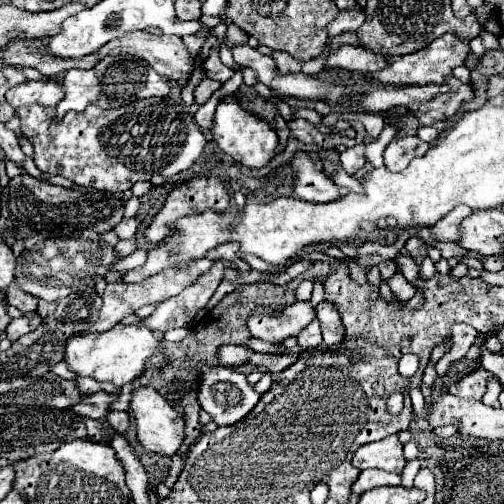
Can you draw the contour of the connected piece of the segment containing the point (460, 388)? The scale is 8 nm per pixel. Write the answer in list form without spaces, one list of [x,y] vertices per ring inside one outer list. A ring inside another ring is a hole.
[[[480,368],[459,382],[451,385],[448,388],[448,392],[461,398],[480,401],[483,395],[485,395],[487,381],[489,381],[491,377],[495,377],[495,375],[491,375],[489,371]]]

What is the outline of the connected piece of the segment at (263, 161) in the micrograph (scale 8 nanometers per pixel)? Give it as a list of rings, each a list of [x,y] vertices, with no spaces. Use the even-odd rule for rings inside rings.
[[[235,95],[223,97],[217,105],[217,113],[215,113],[215,127],[213,127],[213,139],[217,141],[219,149],[227,155],[231,155],[235,159],[235,163],[241,163],[249,169],[261,169],[267,167],[269,161],[273,159],[273,151],[279,143],[275,129],[259,119],[257,115],[253,115],[251,111],[247,111],[245,107],[241,107],[241,103],[237,101]]]

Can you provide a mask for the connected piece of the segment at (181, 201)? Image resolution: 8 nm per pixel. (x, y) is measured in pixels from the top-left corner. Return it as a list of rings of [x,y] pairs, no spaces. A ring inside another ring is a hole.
[[[199,177],[199,179],[191,179],[187,183],[181,183],[171,191],[171,195],[167,197],[163,209],[157,213],[153,223],[145,229],[145,239],[153,245],[161,243],[165,237],[169,237],[173,233],[177,219],[187,217],[187,215],[199,215],[199,213],[205,213],[209,209],[213,209],[217,213],[229,209],[229,191],[227,191],[225,183],[219,177]]]

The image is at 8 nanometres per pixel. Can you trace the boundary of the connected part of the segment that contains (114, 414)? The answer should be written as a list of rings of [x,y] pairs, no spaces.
[[[111,411],[107,415],[107,423],[111,423],[111,427],[117,429],[119,433],[125,433],[129,427],[129,413],[127,411]]]

